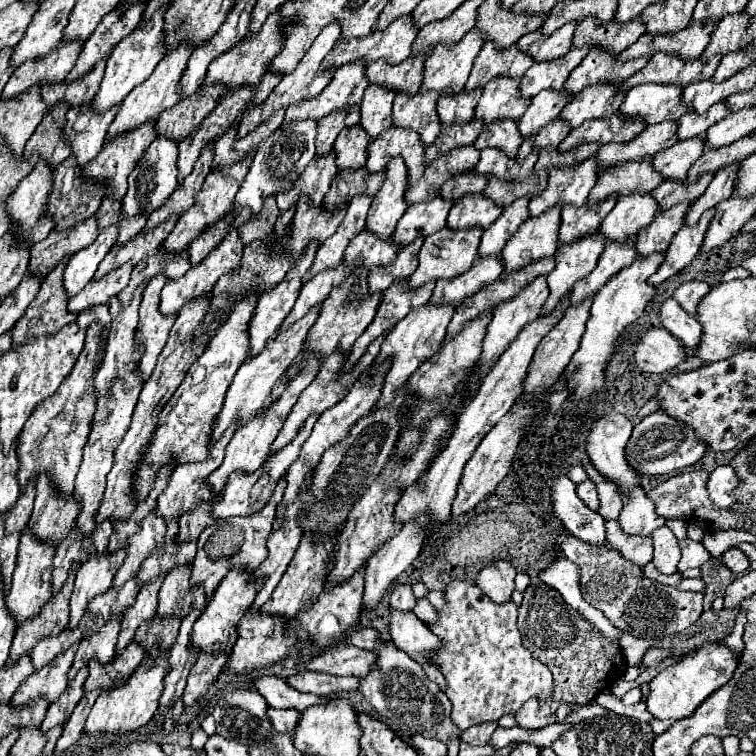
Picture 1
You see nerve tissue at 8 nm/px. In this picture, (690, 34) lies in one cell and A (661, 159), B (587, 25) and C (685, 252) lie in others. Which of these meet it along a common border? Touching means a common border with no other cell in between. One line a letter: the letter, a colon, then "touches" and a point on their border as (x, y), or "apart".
A: apart
B: touches (631, 45)
C: apart

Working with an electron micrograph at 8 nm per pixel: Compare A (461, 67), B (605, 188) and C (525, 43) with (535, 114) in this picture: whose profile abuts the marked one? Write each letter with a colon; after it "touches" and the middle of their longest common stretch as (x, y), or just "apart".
A: apart
B: apart
C: apart

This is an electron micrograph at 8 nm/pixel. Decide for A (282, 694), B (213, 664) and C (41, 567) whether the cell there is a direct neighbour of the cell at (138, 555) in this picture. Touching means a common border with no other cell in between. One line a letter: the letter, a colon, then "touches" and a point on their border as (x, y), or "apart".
A: apart
B: apart
C: apart

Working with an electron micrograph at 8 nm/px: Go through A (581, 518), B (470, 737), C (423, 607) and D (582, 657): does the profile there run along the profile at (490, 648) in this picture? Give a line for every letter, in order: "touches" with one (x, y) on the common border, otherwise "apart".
A: apart
B: touches (480, 723)
C: touches (437, 619)
D: touches (537, 660)

